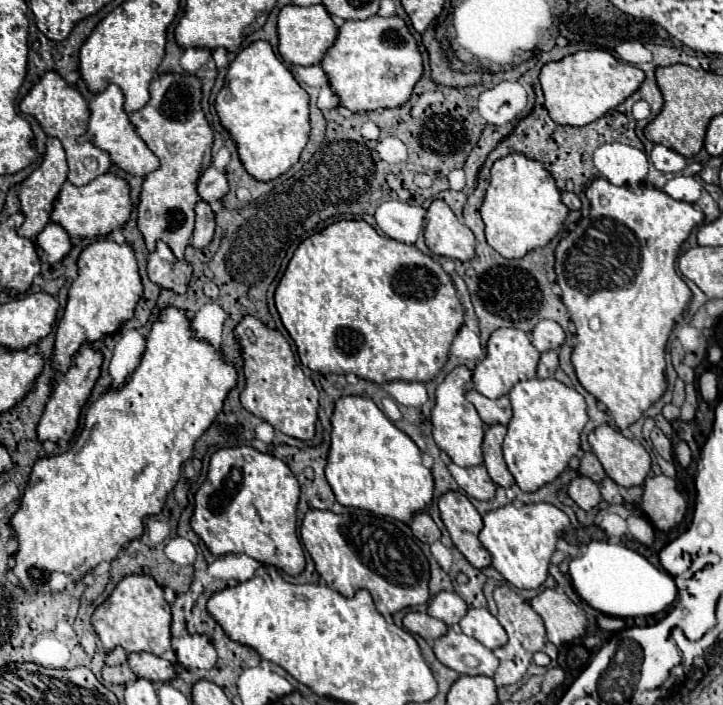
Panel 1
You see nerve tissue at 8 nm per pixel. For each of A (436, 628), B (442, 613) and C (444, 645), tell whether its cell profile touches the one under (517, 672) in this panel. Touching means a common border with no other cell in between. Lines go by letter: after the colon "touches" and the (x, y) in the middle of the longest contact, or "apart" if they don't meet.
A: apart
B: apart
C: touches (498, 662)

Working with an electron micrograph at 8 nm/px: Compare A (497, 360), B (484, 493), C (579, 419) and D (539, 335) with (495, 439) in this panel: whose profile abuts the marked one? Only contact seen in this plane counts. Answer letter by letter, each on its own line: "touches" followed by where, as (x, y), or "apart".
A: apart
B: touches (490, 476)
C: touches (503, 457)
D: apart

